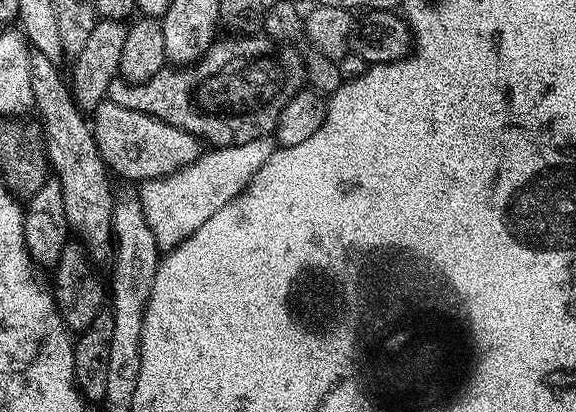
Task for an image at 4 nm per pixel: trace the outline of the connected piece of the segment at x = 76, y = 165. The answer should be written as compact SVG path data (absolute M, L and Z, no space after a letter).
M30 50L30 89L34 89L34 111L44 129L44 148L48 150L48 161L51 174L62 185L62 201L66 205L66 217L69 228L74 232L75 238L84 244L88 254L93 260L107 260L114 251L114 236L112 234L112 208L114 206L114 194L108 185L109 169L104 166L104 158L96 144L96 138L92 136L92 128L85 112L76 104L72 96L72 88L69 82L60 76L57 64L46 57L40 51Z

